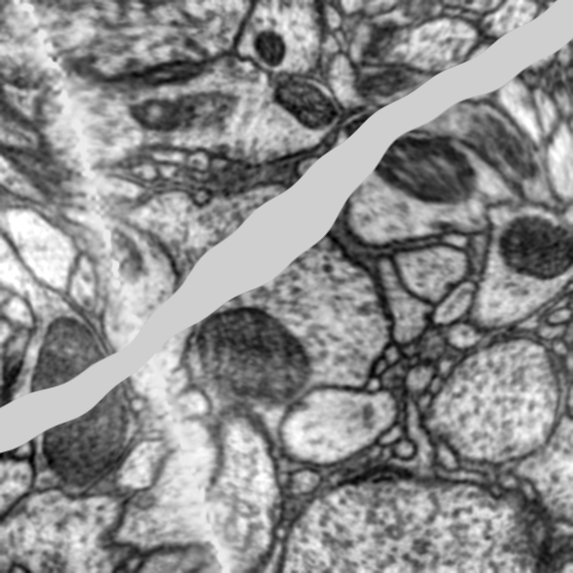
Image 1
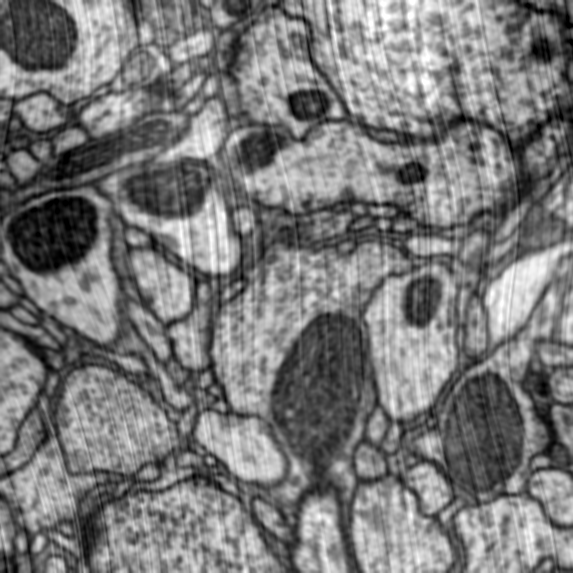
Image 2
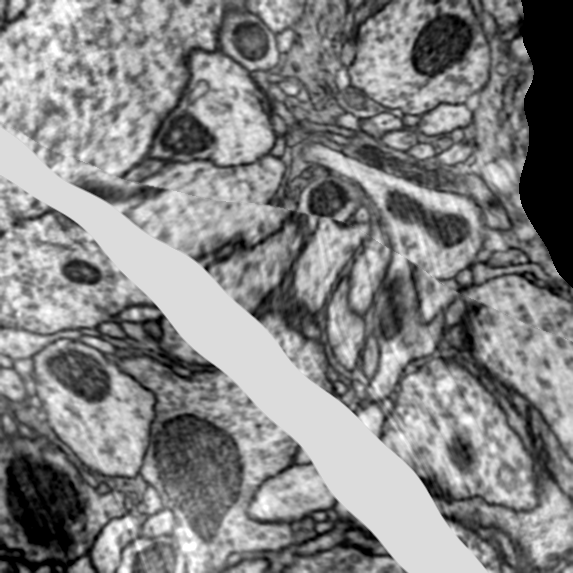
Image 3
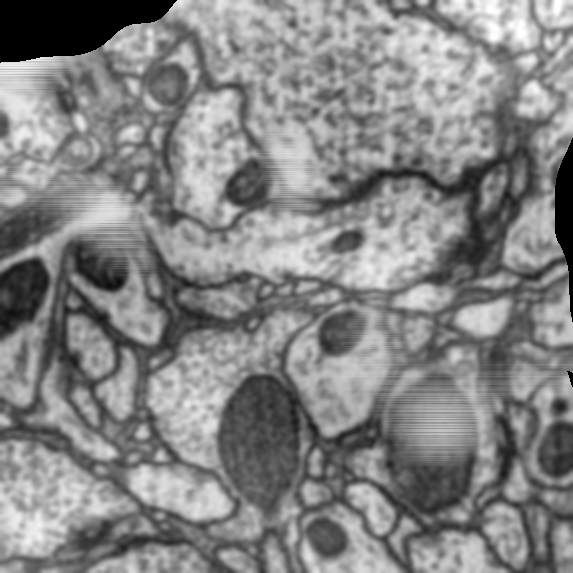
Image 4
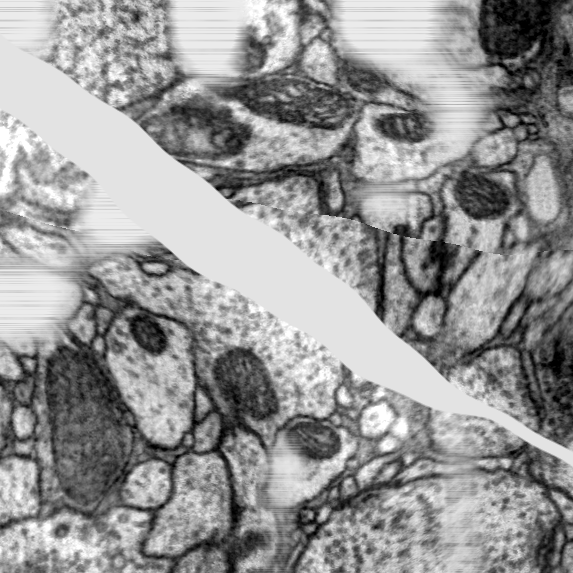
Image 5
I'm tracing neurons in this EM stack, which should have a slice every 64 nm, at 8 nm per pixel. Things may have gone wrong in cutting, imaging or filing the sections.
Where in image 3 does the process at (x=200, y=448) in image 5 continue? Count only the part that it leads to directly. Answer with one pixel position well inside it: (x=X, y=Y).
(x=163, y=522)

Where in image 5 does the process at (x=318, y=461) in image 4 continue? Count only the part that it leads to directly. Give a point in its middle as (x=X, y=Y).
(x=204, y=403)

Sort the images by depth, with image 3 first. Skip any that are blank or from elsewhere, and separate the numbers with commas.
3, 4, 2, 1, 5

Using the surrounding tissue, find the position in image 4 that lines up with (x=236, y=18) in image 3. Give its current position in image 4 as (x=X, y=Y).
(x=179, y=61)

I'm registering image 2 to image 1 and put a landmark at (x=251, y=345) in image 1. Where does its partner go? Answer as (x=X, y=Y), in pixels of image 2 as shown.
(x=317, y=365)

